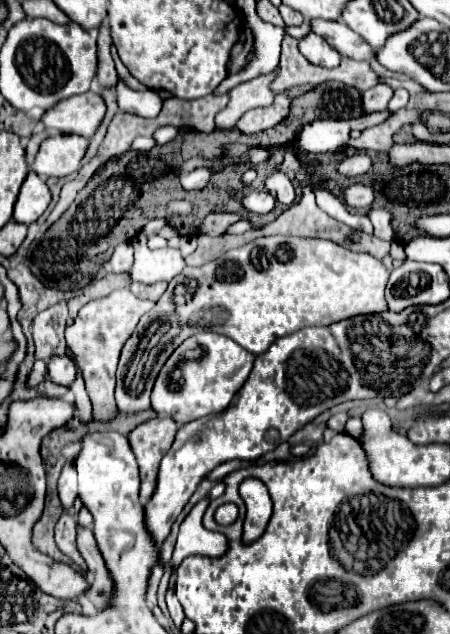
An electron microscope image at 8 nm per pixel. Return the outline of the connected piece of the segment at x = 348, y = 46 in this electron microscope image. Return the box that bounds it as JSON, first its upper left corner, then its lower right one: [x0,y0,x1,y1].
[312,20,376,60]

